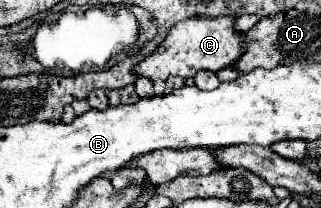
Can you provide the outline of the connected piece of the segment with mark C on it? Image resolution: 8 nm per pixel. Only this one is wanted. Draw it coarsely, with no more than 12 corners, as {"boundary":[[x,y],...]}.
{"boundary":[[189,18],[133,68],[153,82],[217,72],[243,54],[235,20]]}

